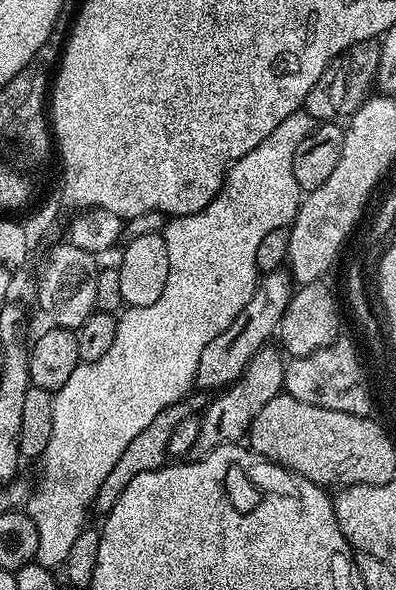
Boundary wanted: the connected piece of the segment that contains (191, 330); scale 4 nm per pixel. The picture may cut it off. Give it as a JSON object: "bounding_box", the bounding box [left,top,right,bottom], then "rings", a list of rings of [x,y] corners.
{"bounding_box":[25,110,317,570],"rings":[[[306,110],[289,114],[289,118],[285,118],[285,122],[281,122],[281,126],[277,126],[277,130],[273,130],[273,134],[269,134],[269,138],[265,138],[265,142],[261,142],[261,146],[249,150],[249,154],[242,156],[237,163],[232,164],[227,169],[223,188],[217,194],[217,198],[213,198],[213,202],[209,202],[209,206],[205,206],[205,210],[188,216],[176,216],[164,223],[161,234],[165,238],[165,246],[169,250],[169,278],[165,278],[165,290],[161,294],[161,298],[157,298],[157,302],[153,302],[153,306],[127,308],[118,317],[117,338],[113,338],[112,348],[102,358],[97,358],[97,362],[89,362],[88,364],[80,362],[77,370],[73,370],[73,374],[69,374],[69,382],[65,382],[65,386],[61,386],[59,391],[54,393],[53,435],[49,437],[49,446],[45,446],[43,455],[38,457],[39,485],[37,483],[34,485],[25,505],[27,515],[33,518],[33,526],[37,526],[37,554],[34,563],[52,570],[62,569],[66,565],[69,549],[73,547],[73,542],[77,542],[77,538],[88,523],[87,511],[89,513],[92,511],[97,498],[97,490],[101,490],[101,482],[105,482],[105,477],[109,475],[109,470],[113,470],[117,458],[121,458],[125,446],[129,446],[129,442],[133,442],[133,438],[137,438],[137,434],[141,434],[141,430],[145,430],[145,426],[149,426],[149,422],[153,422],[153,418],[157,418],[157,414],[161,414],[161,410],[165,410],[165,406],[173,406],[192,391],[197,366],[201,362],[201,354],[205,350],[205,346],[209,346],[209,342],[213,342],[213,338],[217,338],[217,334],[224,332],[233,322],[233,318],[237,318],[237,314],[241,314],[241,310],[245,310],[245,304],[249,302],[249,298],[253,298],[255,285],[261,276],[257,266],[257,249],[259,249],[261,238],[265,238],[265,234],[269,234],[269,230],[288,227],[299,212],[301,190],[297,186],[297,178],[293,178],[293,154],[297,154],[297,146],[301,146],[301,142],[305,142],[305,138],[316,126],[317,121]]]}

